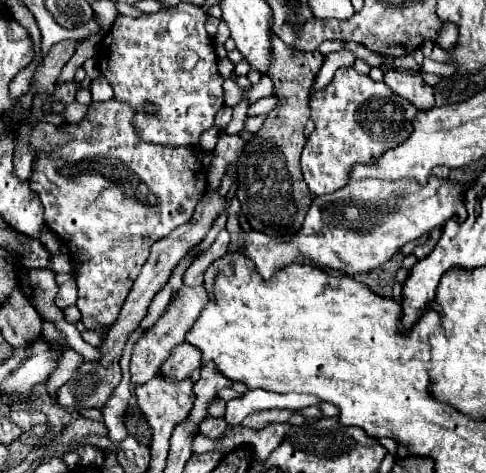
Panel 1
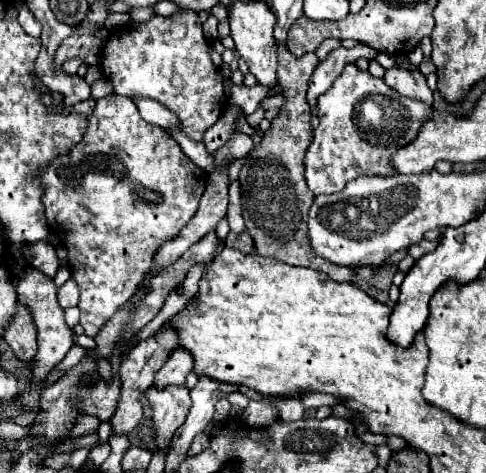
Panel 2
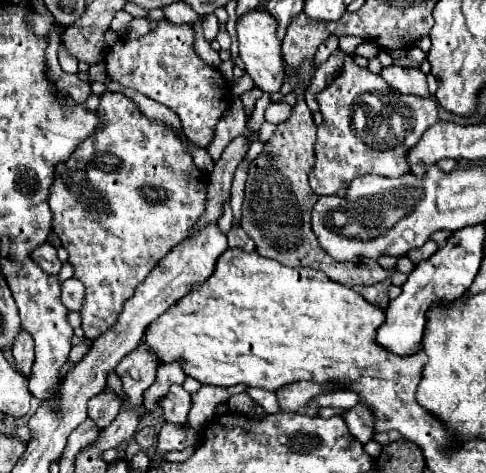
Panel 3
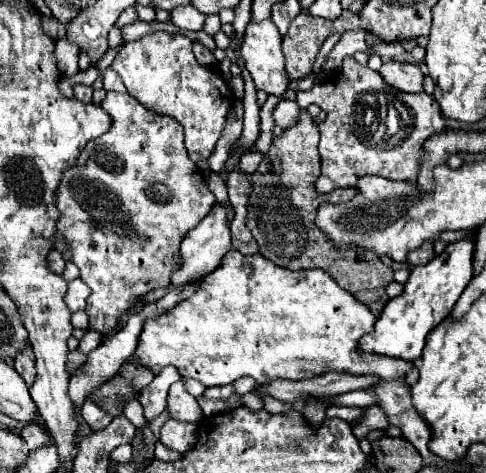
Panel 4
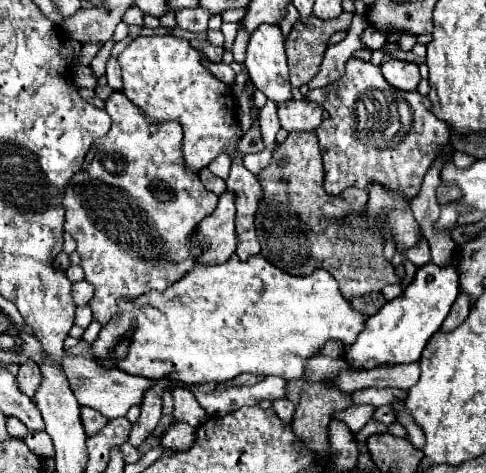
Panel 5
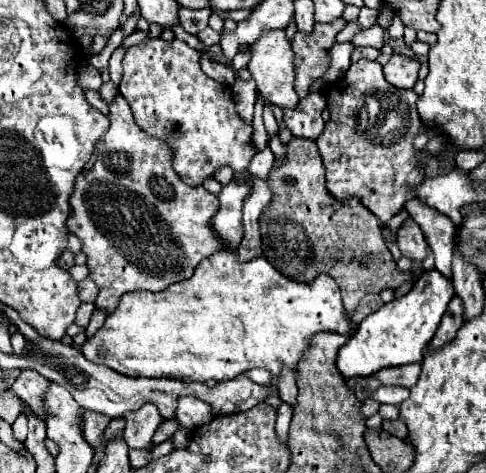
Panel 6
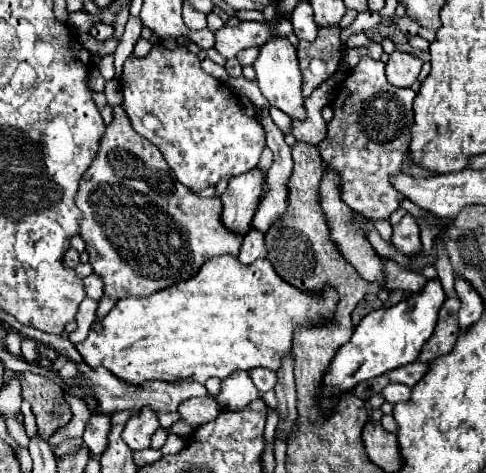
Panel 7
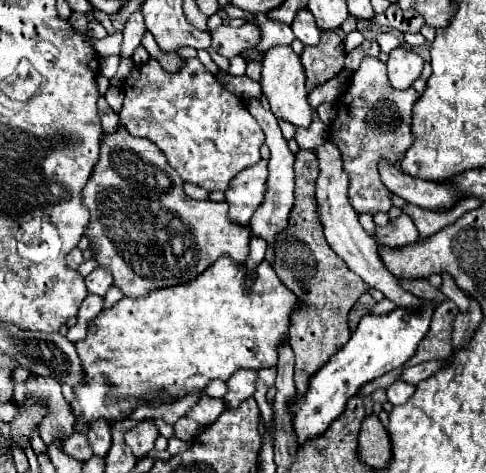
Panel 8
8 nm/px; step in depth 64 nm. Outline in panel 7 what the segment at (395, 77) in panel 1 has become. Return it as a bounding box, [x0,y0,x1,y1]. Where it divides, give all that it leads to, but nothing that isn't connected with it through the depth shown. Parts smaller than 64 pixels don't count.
[386,50,422,88]

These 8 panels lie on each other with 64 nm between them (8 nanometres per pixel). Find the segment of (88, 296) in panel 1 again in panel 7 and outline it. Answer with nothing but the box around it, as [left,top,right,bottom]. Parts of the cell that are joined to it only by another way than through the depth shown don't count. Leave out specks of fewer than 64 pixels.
[76,104,242,300]

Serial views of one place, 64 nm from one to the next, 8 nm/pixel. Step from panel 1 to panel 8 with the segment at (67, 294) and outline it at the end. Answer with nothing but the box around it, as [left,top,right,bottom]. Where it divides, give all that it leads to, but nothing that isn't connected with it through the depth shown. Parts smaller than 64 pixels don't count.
[86,268,112,296]

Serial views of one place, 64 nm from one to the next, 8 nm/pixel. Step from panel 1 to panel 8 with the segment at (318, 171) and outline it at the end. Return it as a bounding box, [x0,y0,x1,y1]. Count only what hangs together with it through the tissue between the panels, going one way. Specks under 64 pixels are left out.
[330,56,420,216]

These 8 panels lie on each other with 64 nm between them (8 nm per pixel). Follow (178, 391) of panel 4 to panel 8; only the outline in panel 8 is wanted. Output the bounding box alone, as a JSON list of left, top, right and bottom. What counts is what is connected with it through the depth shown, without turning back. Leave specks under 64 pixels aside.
[188,394,224,426]

